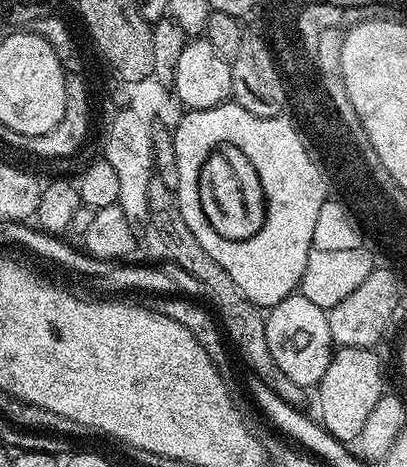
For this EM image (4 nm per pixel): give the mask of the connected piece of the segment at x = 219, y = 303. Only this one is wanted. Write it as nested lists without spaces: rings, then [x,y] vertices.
[[[153,179],[147,189],[147,207],[148,218],[144,225],[146,229],[144,235],[142,231],[140,241],[140,253],[145,256],[143,258],[148,261],[178,264],[201,280],[206,286],[209,304],[213,307],[229,342],[231,344],[233,342],[238,348],[238,353],[246,365],[245,368],[260,378],[260,381],[263,381],[284,402],[296,408],[305,406],[307,388],[290,380],[290,377],[287,377],[286,373],[278,368],[273,354],[270,353],[270,347],[266,342],[265,318],[261,310],[245,298],[231,280],[230,275],[202,249],[197,237],[191,232],[190,227],[186,225],[185,218],[182,217],[175,192],[166,188],[157,179]]]

